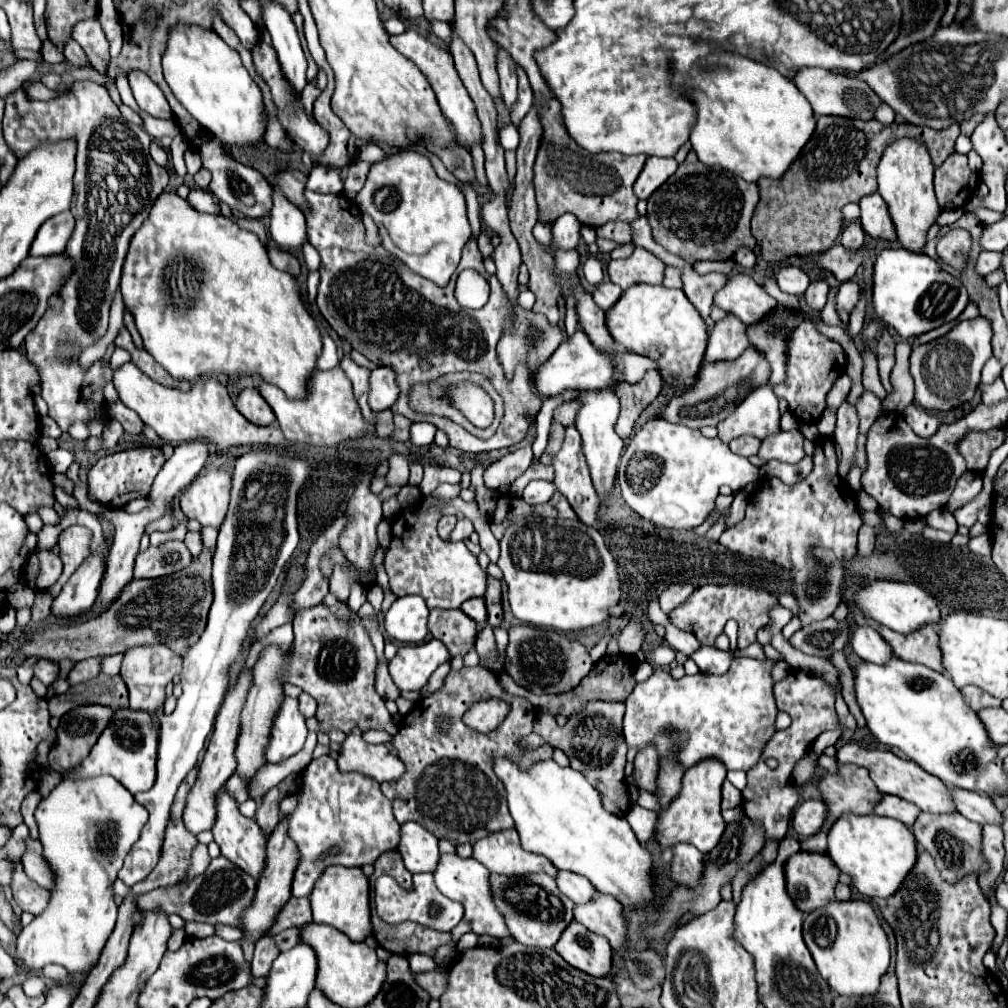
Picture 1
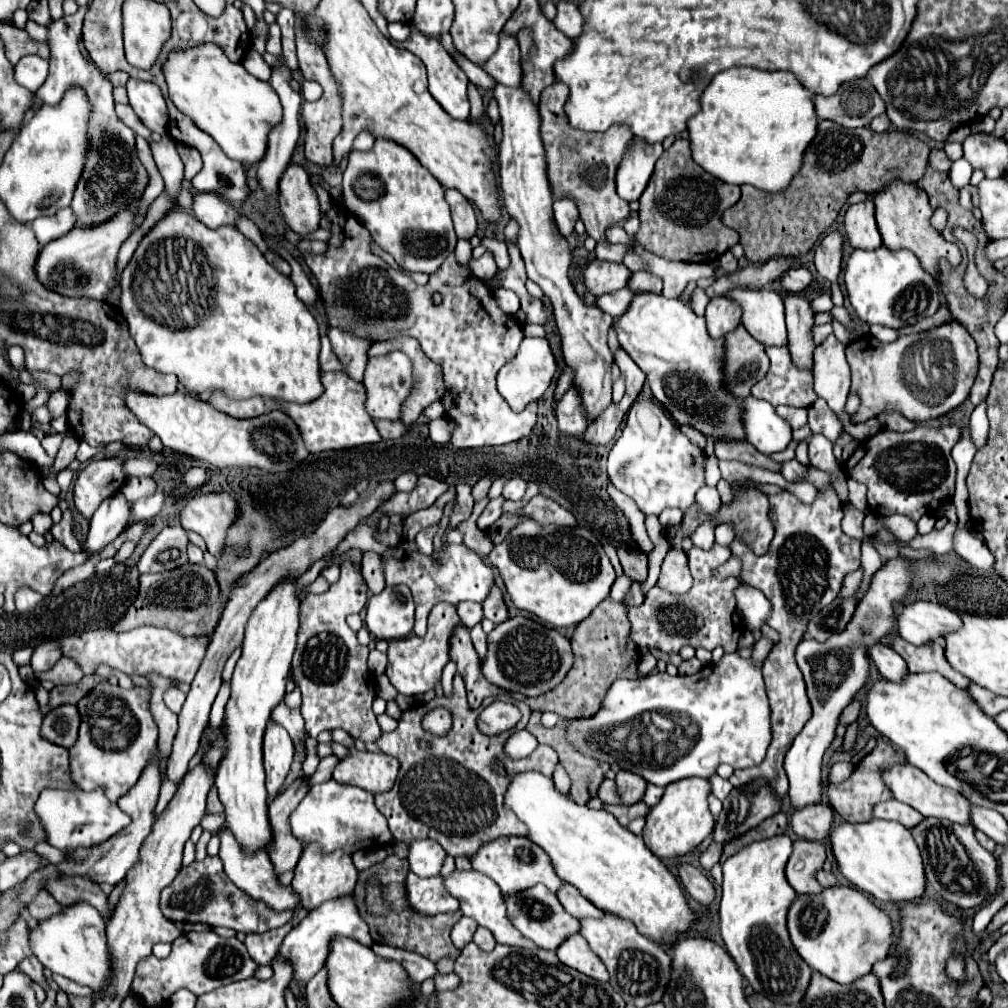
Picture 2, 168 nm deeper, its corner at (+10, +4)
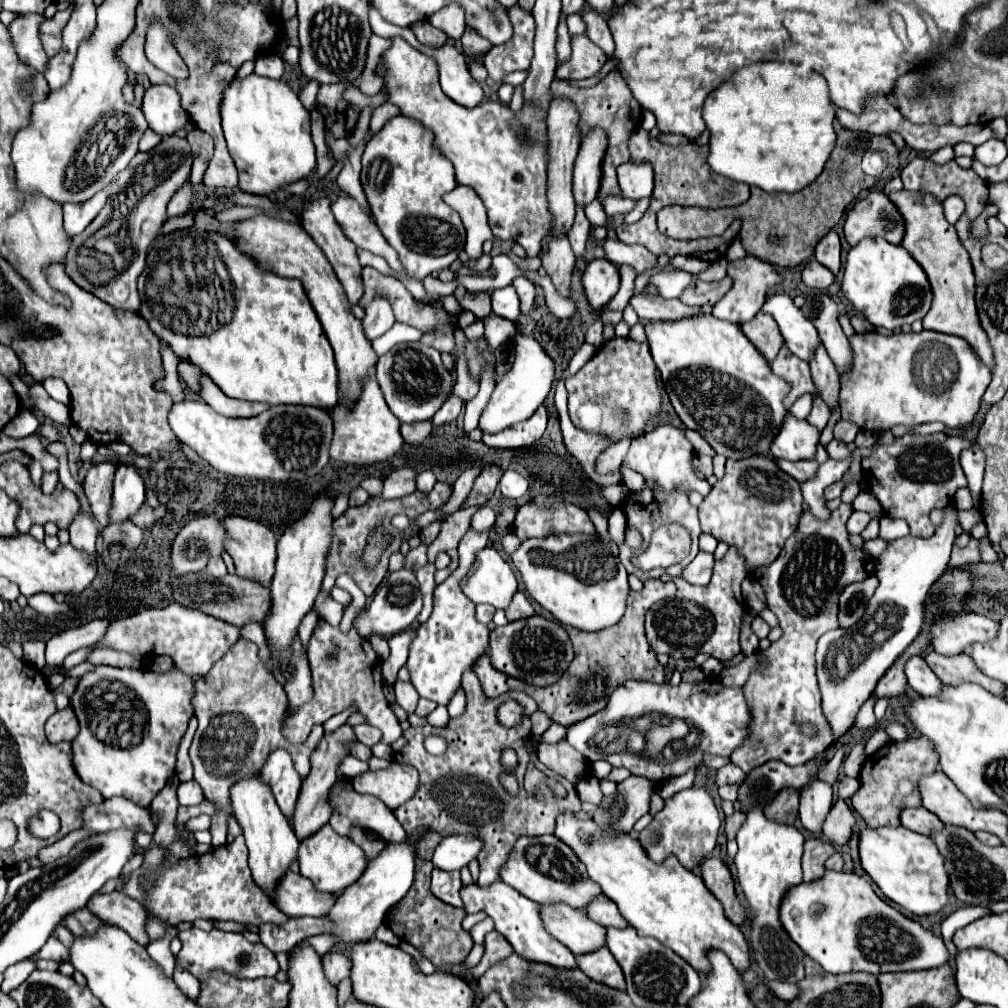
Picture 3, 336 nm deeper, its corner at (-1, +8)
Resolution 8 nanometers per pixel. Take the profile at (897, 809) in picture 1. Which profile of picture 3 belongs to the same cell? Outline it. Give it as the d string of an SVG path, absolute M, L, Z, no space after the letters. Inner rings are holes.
M908 807L900 813L900 821L906 829L910 831L916 831L916 833L924 833L924 835L930 835L932 829L940 829L944 823L932 815L928 809L924 807Z

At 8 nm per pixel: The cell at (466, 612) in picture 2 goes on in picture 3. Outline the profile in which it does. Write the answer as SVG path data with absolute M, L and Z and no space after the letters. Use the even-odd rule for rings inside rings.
M482 603L482 605L476 605L476 619L486 625L486 623L492 621L494 611L496 611L496 609L494 609L492 605L484 605L484 603Z

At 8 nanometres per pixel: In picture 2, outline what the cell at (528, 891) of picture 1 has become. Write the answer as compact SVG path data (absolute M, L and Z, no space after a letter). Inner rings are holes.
M535 885L529 891L521 891L521 895L513 895L513 897L505 897L507 903L507 915L511 919L511 923L527 937L531 939L537 947L547 949L547 951L557 951L557 947L571 935L579 933L581 923L579 919L573 919L559 903L557 895L553 895L547 887Z

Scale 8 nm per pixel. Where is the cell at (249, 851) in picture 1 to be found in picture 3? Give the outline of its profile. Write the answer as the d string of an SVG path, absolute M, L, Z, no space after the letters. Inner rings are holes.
M286 871L274 889L274 903L288 917L322 917L334 901L336 895L316 891L310 879L292 871Z

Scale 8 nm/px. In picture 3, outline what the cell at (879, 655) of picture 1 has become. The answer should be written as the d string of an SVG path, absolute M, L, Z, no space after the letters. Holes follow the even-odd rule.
M914 655L912 659L906 661L904 673L906 673L908 685L910 685L916 693L920 693L922 697L938 695L940 689L942 689L940 679L932 673L932 669L926 665L926 661L924 661L922 657L918 657L918 655Z

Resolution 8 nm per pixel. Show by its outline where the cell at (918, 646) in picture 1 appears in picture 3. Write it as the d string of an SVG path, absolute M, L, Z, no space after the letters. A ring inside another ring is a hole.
M930 649L930 651L926 651L924 659L944 685L956 685L956 683L960 685L960 683L968 681L968 683L982 685L984 689L988 689L994 695L1002 695L1002 691L1004 691L1004 683L986 677L980 669L976 669L972 657L966 653L948 657L948 655L936 655L936 651Z

